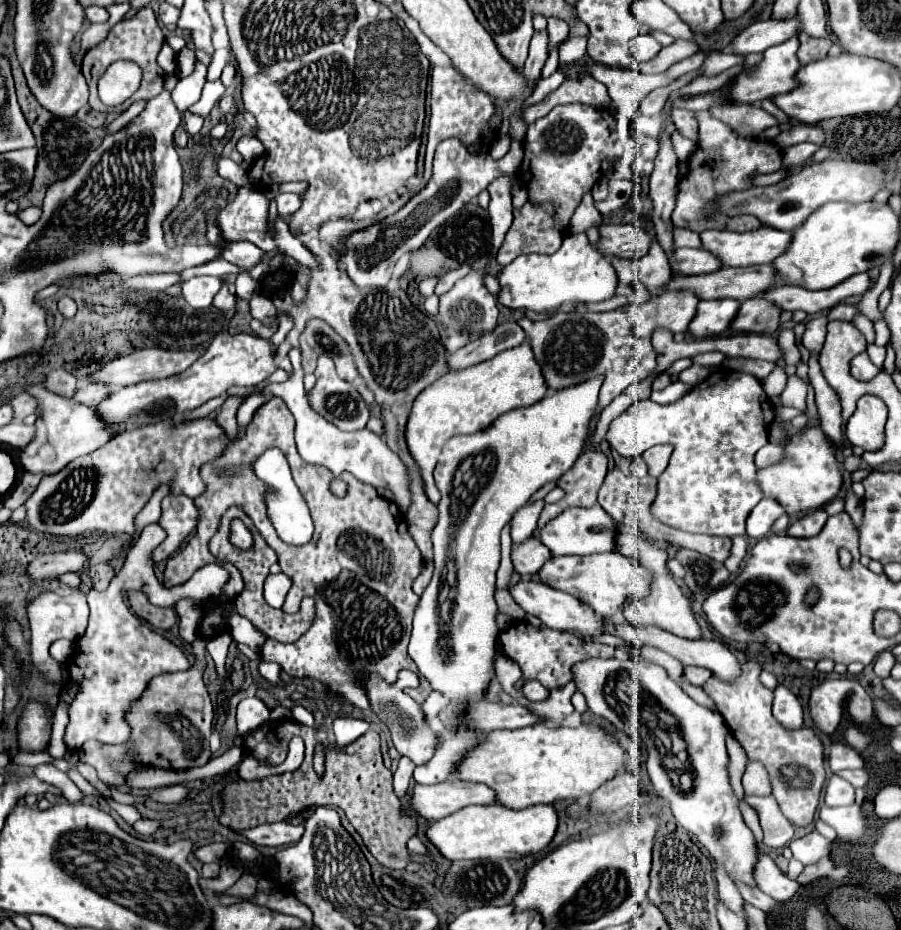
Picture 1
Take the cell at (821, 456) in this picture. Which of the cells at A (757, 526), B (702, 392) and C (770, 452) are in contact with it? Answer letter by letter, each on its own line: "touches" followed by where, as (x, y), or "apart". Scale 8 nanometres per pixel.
A: touches (777, 502)
B: touches (757, 484)
C: touches (778, 462)

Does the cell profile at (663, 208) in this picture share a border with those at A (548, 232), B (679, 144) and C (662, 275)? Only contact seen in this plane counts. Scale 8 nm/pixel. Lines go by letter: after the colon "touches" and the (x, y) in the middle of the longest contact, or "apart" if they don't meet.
A: apart
B: touches (673, 149)
C: touches (660, 243)

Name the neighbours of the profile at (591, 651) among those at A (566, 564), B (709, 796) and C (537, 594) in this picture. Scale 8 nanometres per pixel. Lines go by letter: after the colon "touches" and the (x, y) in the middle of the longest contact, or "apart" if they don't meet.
A: apart
B: touches (587, 659)
C: touches (556, 629)

